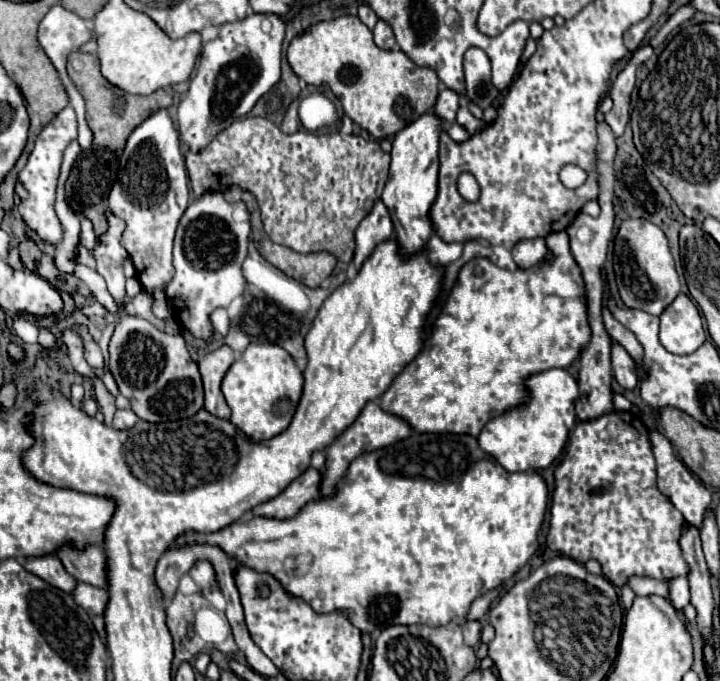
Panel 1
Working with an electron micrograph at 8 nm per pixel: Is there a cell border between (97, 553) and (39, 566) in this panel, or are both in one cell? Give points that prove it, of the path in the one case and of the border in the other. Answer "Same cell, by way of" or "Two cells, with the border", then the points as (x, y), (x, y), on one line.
Two cells, with the border (57, 554), (65, 569), (78, 582)

